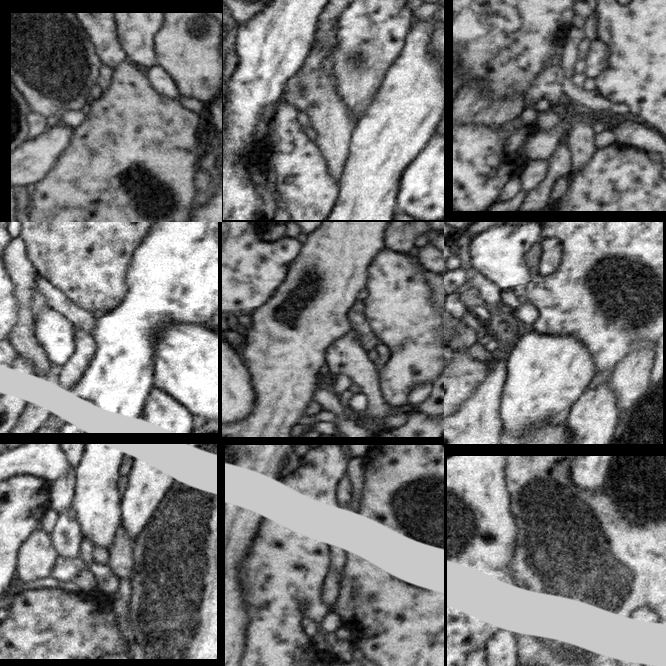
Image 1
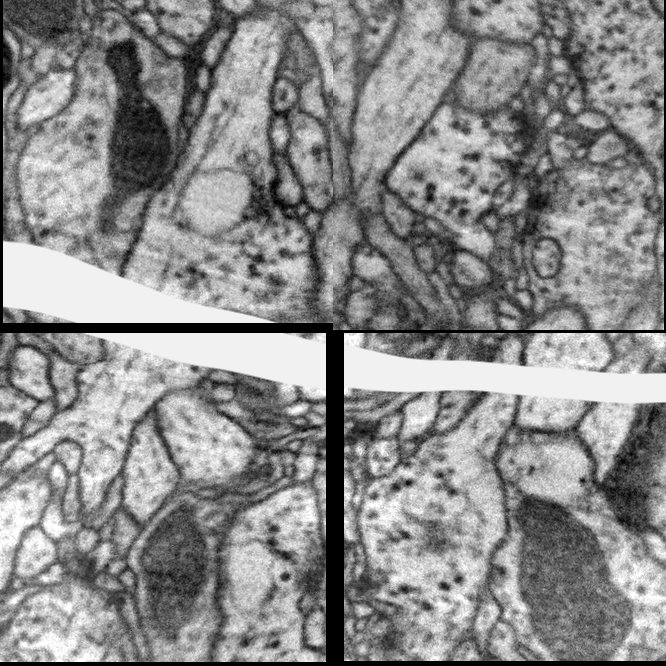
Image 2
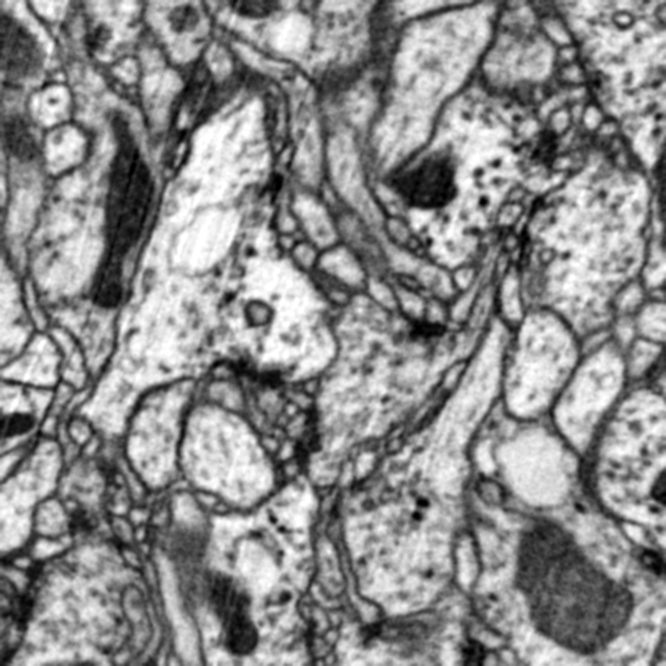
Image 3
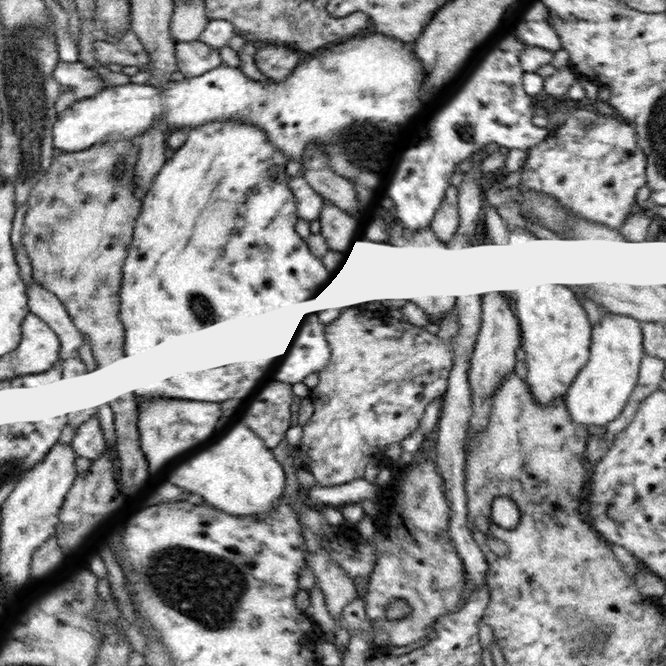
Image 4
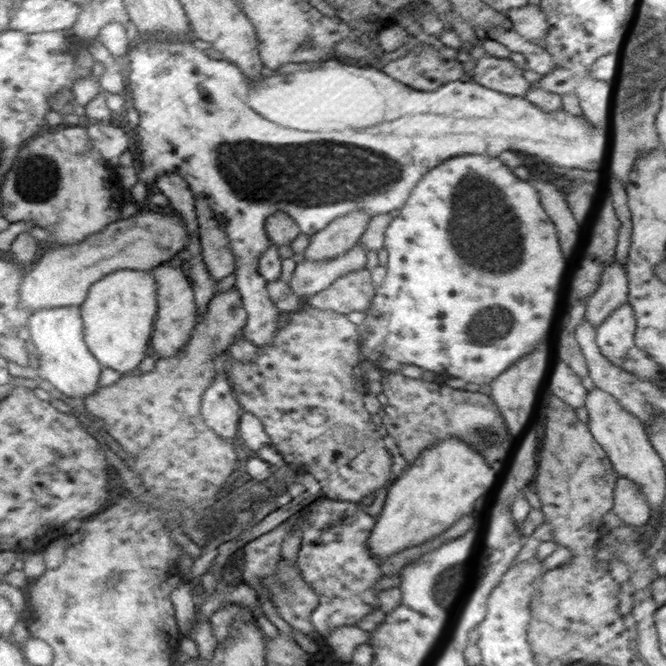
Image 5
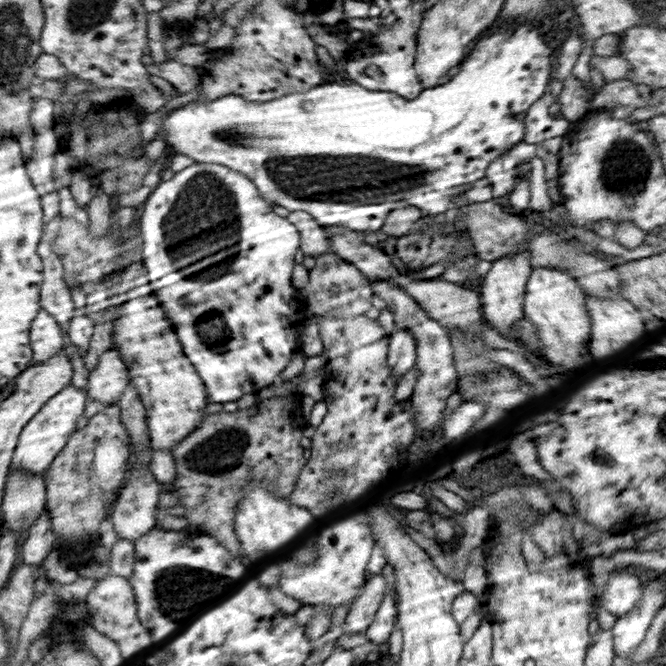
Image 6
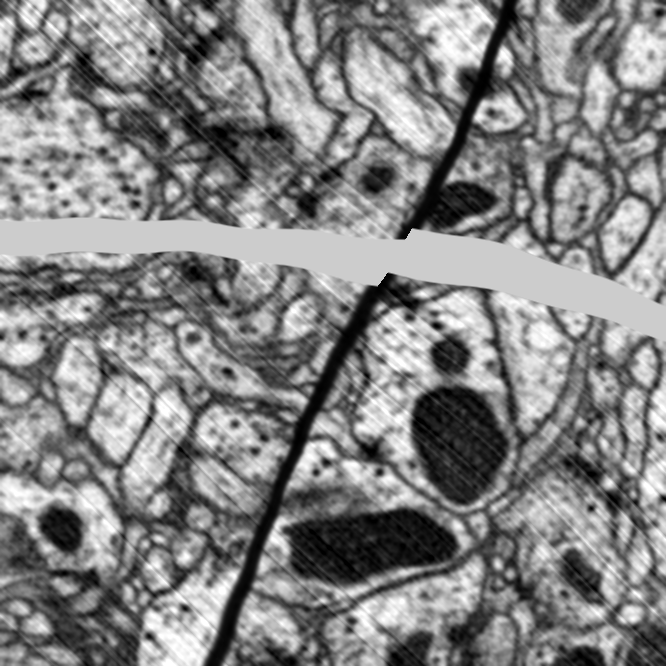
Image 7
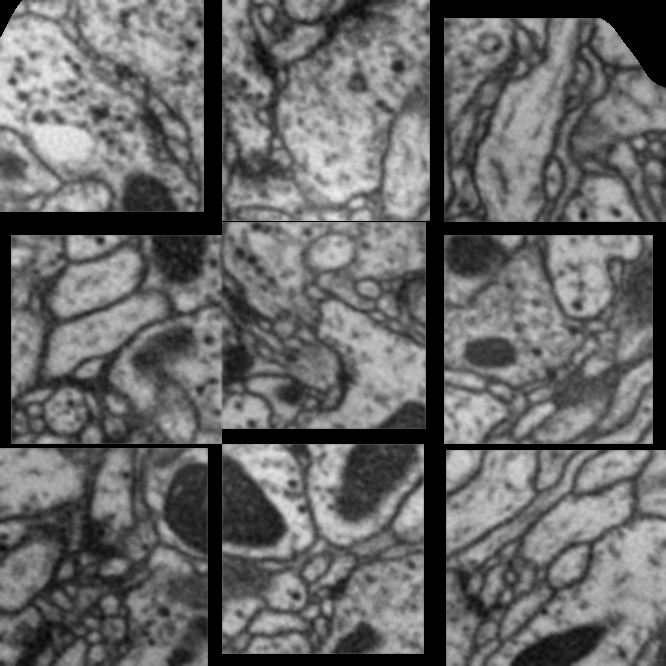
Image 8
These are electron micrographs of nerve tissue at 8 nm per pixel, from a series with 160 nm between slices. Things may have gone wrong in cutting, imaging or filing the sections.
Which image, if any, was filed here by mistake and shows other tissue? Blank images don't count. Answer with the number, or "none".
none

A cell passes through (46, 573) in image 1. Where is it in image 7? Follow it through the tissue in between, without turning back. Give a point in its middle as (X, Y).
(643, 179)

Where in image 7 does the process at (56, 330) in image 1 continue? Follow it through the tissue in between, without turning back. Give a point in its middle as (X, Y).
(643, 367)

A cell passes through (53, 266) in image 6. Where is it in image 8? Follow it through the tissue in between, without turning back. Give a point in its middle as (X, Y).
(518, 612)

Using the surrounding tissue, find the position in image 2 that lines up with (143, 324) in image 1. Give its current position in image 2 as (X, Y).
(130, 370)

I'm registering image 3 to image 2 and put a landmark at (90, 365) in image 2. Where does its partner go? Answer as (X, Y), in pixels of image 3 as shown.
(104, 356)

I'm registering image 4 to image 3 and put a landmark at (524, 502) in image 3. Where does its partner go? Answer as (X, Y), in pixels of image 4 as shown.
(538, 521)

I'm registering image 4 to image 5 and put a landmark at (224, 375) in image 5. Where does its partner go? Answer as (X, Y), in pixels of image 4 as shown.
(446, 374)

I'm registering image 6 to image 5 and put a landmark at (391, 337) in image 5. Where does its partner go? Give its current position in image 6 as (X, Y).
(299, 341)

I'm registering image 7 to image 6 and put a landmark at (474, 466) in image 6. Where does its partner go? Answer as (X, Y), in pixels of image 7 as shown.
(183, 153)

